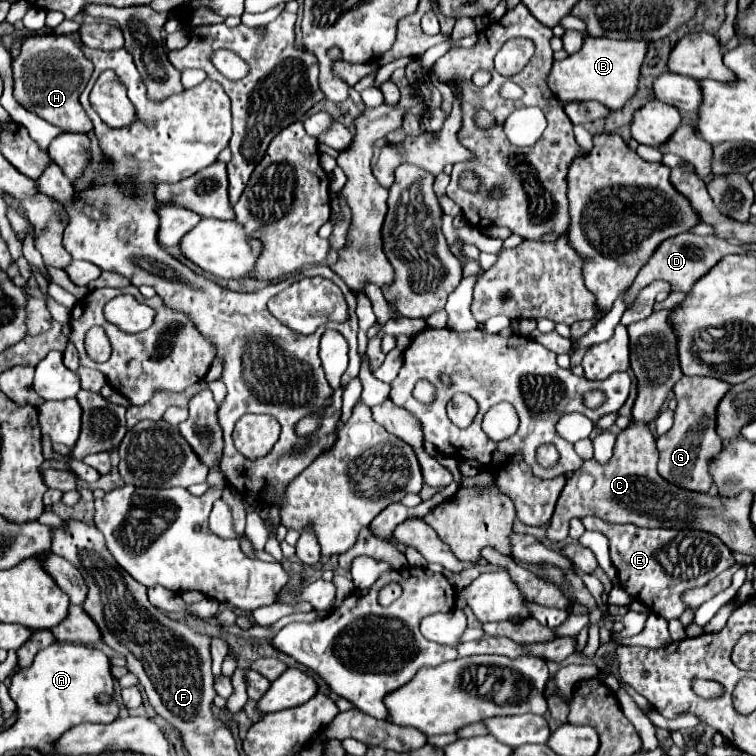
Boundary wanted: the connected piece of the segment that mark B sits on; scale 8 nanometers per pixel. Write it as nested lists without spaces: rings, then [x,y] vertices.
[[[586,37],[580,51],[568,55],[562,61],[554,61],[548,73],[548,87],[560,103],[568,101],[598,101],[608,109],[620,109],[634,93],[638,85],[640,65],[644,61],[646,41],[616,41]]]

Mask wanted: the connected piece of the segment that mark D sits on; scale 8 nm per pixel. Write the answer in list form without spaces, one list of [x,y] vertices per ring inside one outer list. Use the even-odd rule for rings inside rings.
[[[680,233],[680,235],[660,243],[660,247],[652,253],[648,263],[636,275],[636,281],[632,283],[626,301],[628,301],[628,305],[632,305],[632,301],[638,295],[638,291],[642,291],[646,285],[650,285],[656,279],[662,279],[662,281],[670,283],[674,293],[678,293],[678,291],[688,293],[688,289],[692,289],[692,285],[698,281],[700,275],[708,273],[708,269],[712,269],[724,255],[730,255],[730,253],[740,253],[740,247],[734,247],[728,241],[718,239],[714,235],[698,237],[698,235],[692,235],[692,233]]]

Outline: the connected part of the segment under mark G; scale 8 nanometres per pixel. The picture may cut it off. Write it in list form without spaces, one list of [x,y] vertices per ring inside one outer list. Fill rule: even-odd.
[[[682,377],[674,385],[674,395],[678,401],[678,407],[674,411],[674,425],[668,433],[658,437],[658,473],[670,483],[676,483],[682,489],[708,493],[712,487],[712,477],[708,475],[708,457],[720,449],[722,439],[716,435],[716,405],[720,403],[720,397],[730,389],[728,383],[716,381],[712,377]]]

